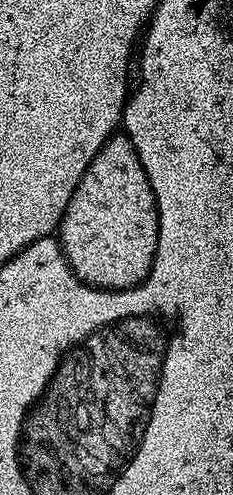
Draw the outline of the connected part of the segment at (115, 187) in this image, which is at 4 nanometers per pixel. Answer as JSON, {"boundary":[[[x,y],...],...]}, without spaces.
{"boundary":[[[114,133],[83,173],[63,213],[61,252],[75,274],[90,287],[126,291],[149,276],[158,241],[159,213],[151,181],[128,135]]]}

